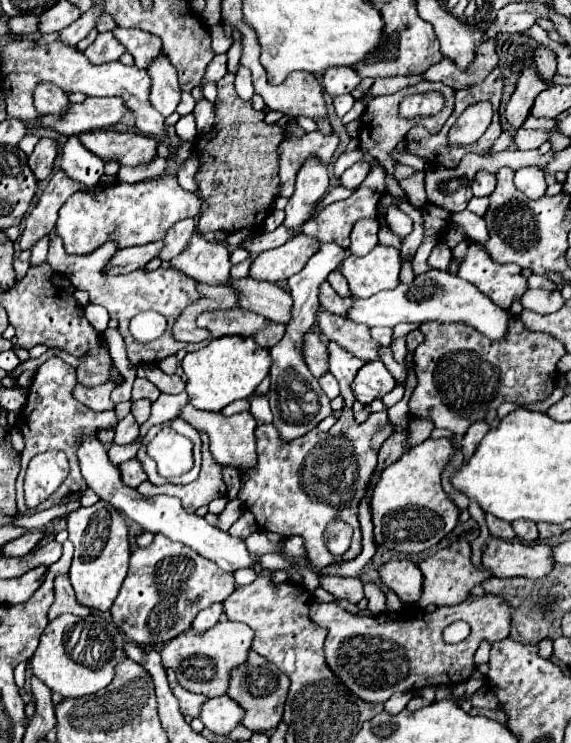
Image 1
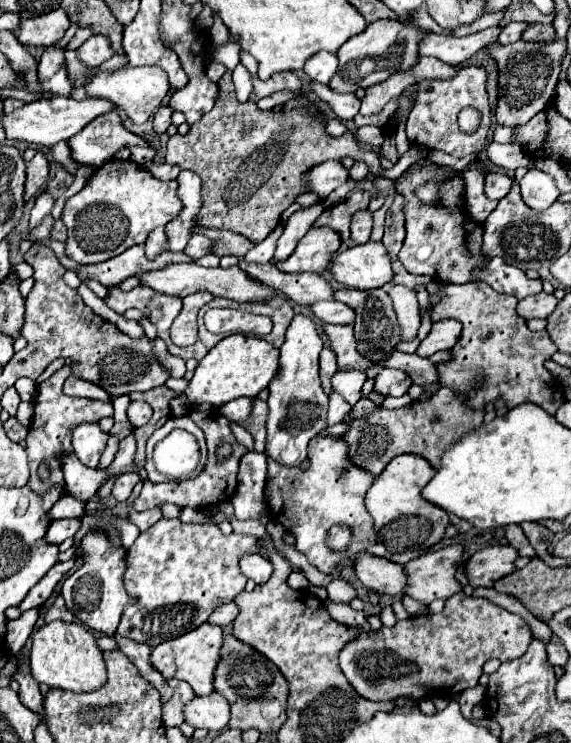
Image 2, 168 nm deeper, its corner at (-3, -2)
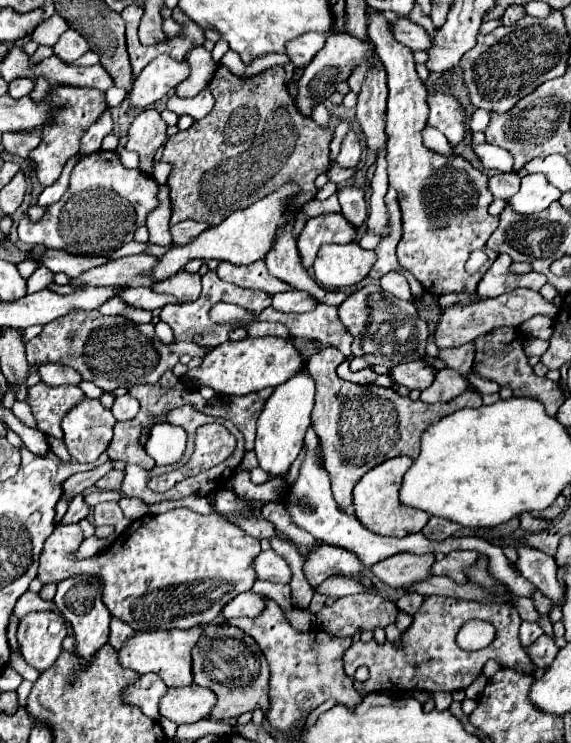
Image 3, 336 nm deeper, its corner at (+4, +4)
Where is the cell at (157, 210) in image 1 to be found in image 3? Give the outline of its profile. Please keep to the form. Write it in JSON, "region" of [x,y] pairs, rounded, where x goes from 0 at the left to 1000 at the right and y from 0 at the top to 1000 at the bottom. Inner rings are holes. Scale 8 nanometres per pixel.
{"region":[[[172,202],[133,218],[116,261],[98,275],[81,277],[67,299],[56,299],[49,291],[35,296],[32,318],[46,331],[74,328],[81,334],[123,336],[126,342],[186,345],[186,339],[210,334],[210,323],[228,326],[238,307],[252,304],[259,285],[277,275],[273,261],[277,248],[270,240],[245,234],[245,229],[217,226],[203,205]]]}

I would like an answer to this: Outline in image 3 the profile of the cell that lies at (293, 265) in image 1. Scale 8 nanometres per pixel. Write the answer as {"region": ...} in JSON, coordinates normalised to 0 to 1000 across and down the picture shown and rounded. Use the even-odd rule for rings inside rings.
{"region":[[[567,288],[543,293],[522,320],[522,336],[536,361],[546,358],[553,339],[571,326],[613,328],[623,323],[623,304],[616,304],[599,288]]]}

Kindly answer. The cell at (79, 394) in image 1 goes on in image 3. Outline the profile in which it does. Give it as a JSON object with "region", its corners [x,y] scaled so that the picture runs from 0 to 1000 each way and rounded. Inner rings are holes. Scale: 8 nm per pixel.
{"region":[[[74,490],[67,493],[67,503],[77,517],[84,520],[109,520],[109,517],[140,517],[140,503],[112,490]]]}

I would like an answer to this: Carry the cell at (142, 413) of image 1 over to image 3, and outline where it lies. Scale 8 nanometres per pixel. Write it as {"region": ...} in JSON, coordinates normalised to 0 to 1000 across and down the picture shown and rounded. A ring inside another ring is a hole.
{"region":[[[228,530],[207,533],[196,544],[196,557],[203,560],[203,565],[231,565],[242,557],[242,552],[245,552],[245,544]]]}

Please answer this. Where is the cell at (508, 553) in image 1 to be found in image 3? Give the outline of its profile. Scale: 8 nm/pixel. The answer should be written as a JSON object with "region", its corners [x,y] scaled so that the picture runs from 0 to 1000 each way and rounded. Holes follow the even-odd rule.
{"region":[[[799,740],[781,746],[771,756],[760,756],[753,764],[757,775],[785,775],[799,786],[816,786],[820,778],[813,778],[813,762],[823,762],[834,756],[841,746],[834,740]]]}

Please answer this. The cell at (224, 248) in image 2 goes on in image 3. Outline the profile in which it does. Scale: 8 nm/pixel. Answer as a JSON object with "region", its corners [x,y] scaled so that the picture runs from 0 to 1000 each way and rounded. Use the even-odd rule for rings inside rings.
{"region":[[[340,296],[312,299],[312,301],[298,304],[301,326],[322,328],[322,326],[329,326],[329,320],[336,320],[336,315],[350,315],[350,310],[361,310],[361,307],[364,307],[364,301],[350,301],[350,299],[340,299]]]}

